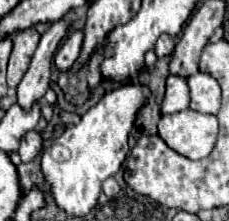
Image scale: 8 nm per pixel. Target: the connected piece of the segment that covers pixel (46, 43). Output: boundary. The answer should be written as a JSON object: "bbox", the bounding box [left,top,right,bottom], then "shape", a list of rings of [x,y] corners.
{"bbox":[17,18,73,110],"shape":[[[65,18],[51,24],[51,28],[41,36],[41,42],[33,54],[31,66],[25,72],[21,84],[17,86],[17,104],[23,110],[33,108],[33,104],[41,102],[49,88],[49,68],[51,60],[59,48],[59,44],[69,36],[73,30],[73,24]]]}

